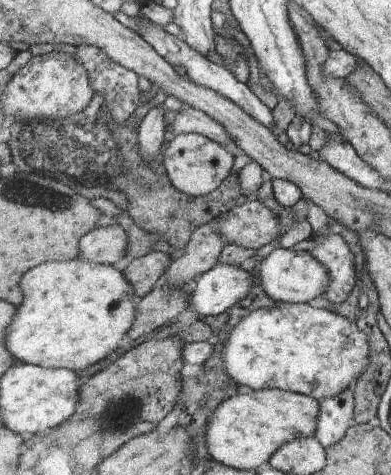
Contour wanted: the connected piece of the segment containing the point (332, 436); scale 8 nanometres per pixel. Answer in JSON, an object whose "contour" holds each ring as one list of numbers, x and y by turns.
{"contour":[[347,388,336,397,319,402,319,418,315,437,325,448,338,444,352,420,353,394]]}

